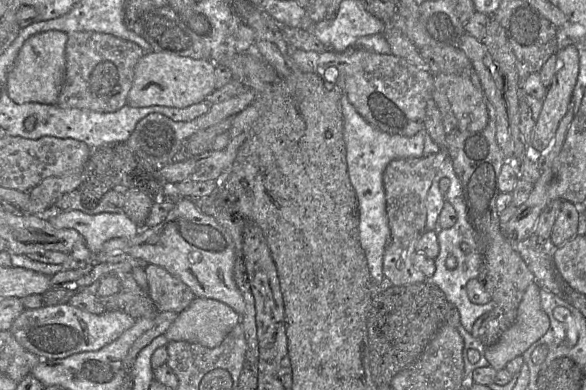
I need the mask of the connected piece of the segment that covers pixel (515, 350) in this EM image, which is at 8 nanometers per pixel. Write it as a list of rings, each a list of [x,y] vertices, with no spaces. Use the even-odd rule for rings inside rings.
[[[533,281],[526,289],[519,304],[513,325],[493,345],[485,348],[490,366],[499,371],[523,353],[550,327],[550,319],[541,307],[541,288]]]

